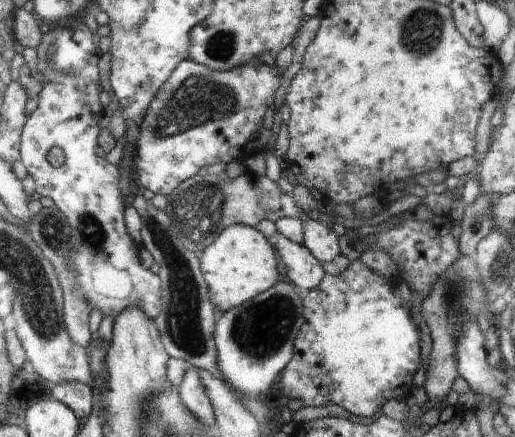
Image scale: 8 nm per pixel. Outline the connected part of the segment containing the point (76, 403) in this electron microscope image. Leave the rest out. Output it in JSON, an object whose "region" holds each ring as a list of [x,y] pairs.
{"region":[[[61,383],[55,385],[54,399],[58,399],[61,403],[67,404],[71,411],[75,412],[79,419],[87,421],[87,417],[91,417],[91,409],[93,409],[92,388],[82,383]]]}

